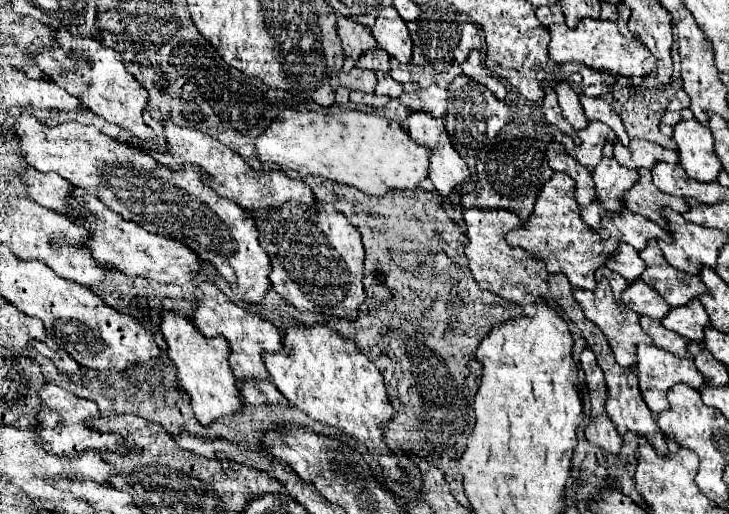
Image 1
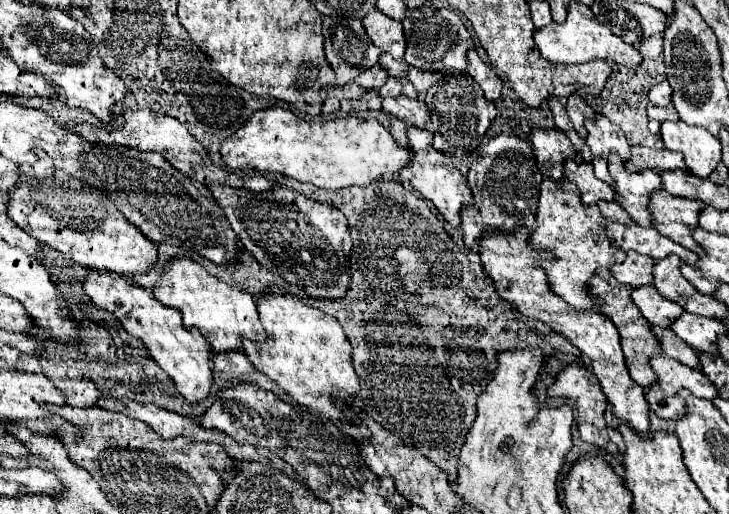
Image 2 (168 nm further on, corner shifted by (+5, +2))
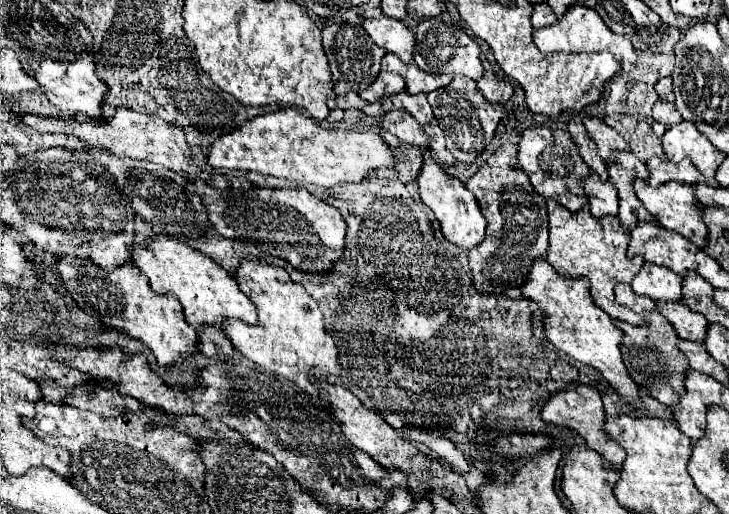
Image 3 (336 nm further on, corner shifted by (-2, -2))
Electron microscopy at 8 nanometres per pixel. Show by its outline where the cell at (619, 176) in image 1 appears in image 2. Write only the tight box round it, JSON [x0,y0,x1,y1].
[608,155,662,225]

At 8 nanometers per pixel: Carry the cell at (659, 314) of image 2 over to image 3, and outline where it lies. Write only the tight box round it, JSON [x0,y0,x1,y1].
[657,301,707,341]

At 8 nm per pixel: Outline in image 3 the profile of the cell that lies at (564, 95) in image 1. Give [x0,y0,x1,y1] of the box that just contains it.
[583,117,629,161]

